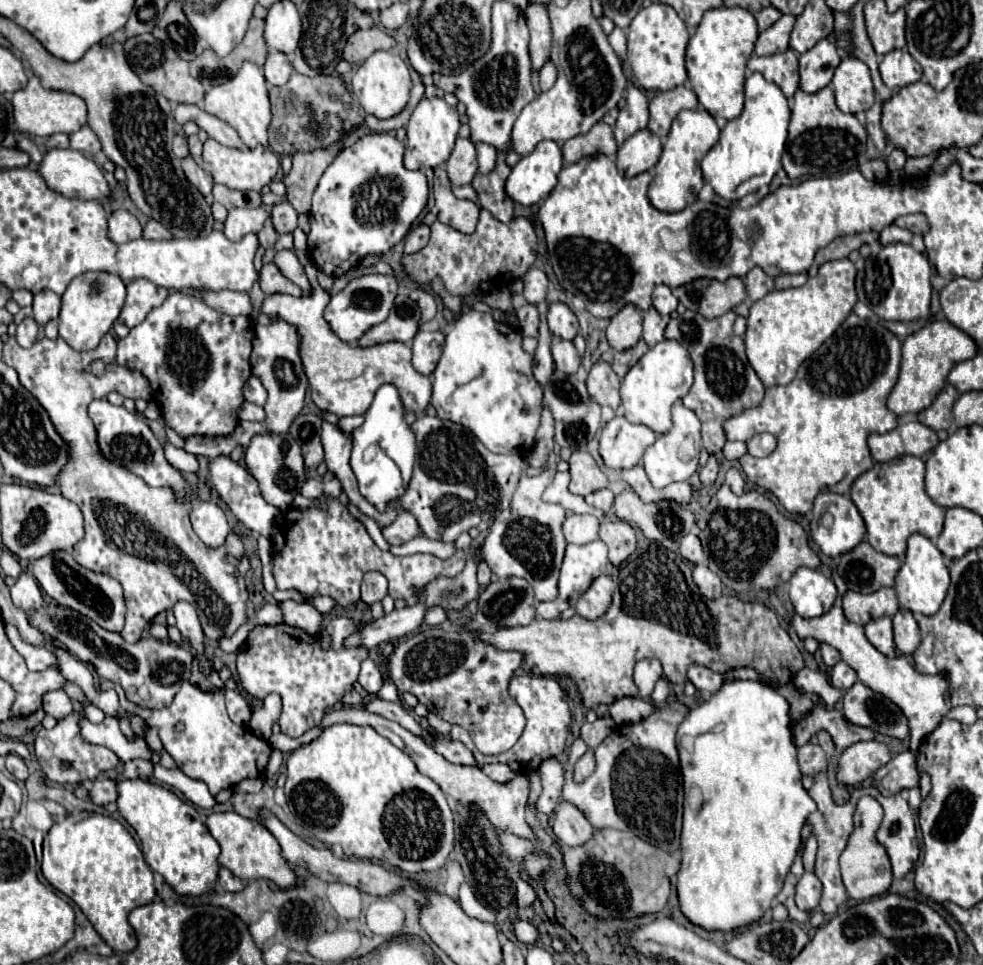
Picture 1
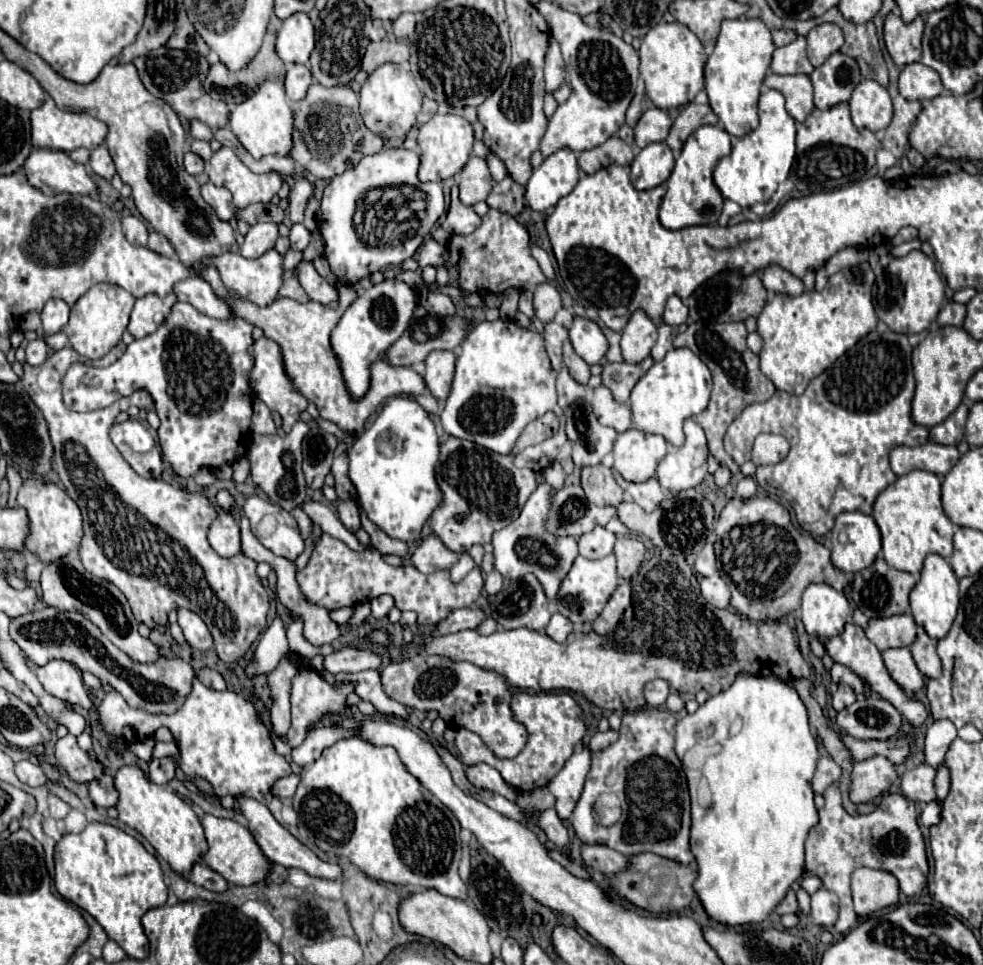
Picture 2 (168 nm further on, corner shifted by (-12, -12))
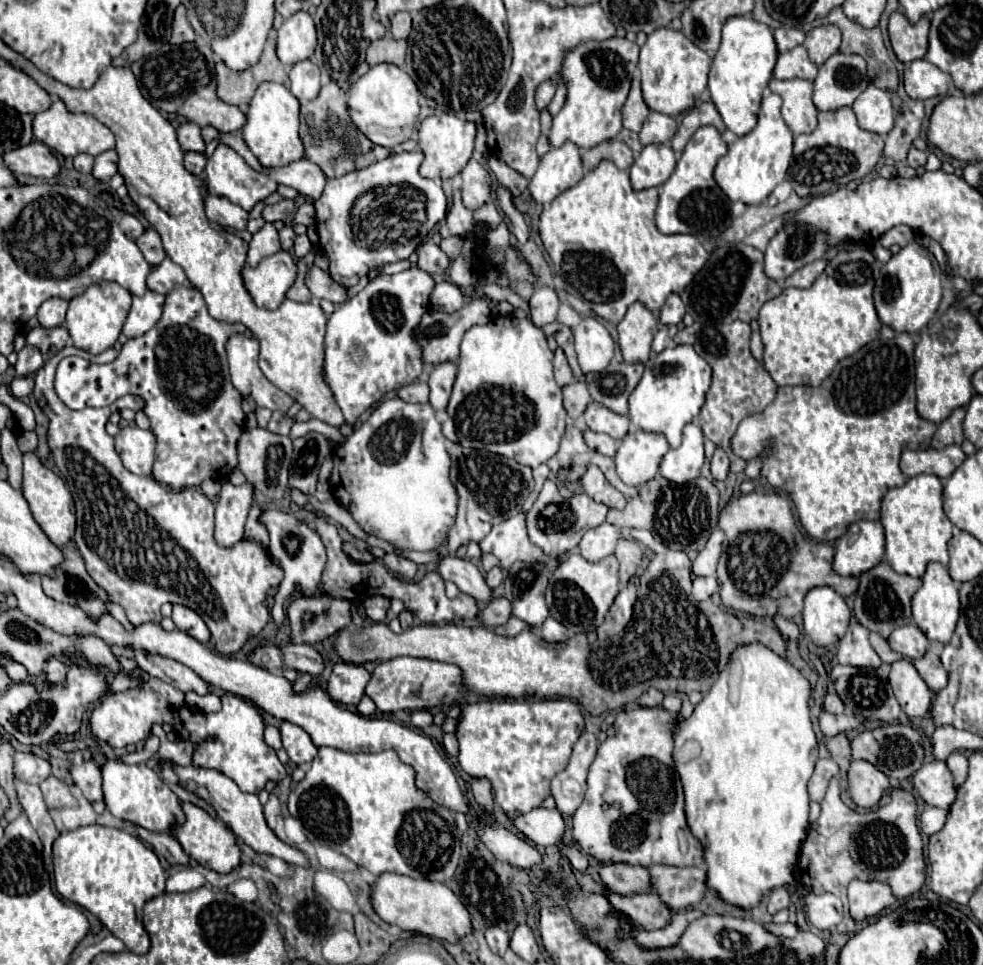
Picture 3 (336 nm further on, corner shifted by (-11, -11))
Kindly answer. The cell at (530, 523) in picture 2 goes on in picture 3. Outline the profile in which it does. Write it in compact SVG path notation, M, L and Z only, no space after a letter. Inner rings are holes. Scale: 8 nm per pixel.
M517 514L499 526L495 526L481 542L481 554L493 554L499 558L501 568L509 568L515 560L525 562L543 562L547 564L551 558L541 552L535 544L531 544L525 528L525 516Z

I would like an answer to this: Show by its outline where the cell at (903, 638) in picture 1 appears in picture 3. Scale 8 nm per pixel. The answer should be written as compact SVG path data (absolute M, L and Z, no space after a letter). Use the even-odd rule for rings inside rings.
M929 650L923 658L919 660L913 660L913 666L917 668L919 676L925 680L925 684L933 690L933 692L939 692L947 686L947 670L943 668L939 656Z

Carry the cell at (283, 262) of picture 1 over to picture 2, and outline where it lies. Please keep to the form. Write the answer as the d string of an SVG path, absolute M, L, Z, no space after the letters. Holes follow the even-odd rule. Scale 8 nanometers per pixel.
M300 261L296 265L298 269L298 279L300 279L300 285L302 289L308 293L308 297L316 303L322 303L322 305L330 305L332 301L338 299L338 293L332 285L328 285L314 269L314 265L310 261Z

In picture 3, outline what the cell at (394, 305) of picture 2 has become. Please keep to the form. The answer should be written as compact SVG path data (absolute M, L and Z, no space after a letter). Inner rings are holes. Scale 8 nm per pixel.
M409 268L393 276L379 274L369 280L359 294L337 306L327 318L323 378L331 388L347 424L353 424L387 392L409 386L421 376L423 350L415 342L413 330L419 326L421 316L429 310L429 296L433 288L435 280L419 268ZM355 342L367 352L361 366L353 364L349 358L349 350Z

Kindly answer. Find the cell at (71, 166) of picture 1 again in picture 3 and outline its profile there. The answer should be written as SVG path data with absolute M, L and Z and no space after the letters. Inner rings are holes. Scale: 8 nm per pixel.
M33 140L27 146L9 150L7 154L3 154L3 162L11 172L19 176L55 178L59 174L57 158L51 154L51 150L45 144L37 140Z

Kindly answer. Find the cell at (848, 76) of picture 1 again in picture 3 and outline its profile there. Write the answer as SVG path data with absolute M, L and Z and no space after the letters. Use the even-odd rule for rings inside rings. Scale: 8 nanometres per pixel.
M873 84L855 100L853 112L859 120L859 126L875 134L887 134L895 124L895 112L889 92Z

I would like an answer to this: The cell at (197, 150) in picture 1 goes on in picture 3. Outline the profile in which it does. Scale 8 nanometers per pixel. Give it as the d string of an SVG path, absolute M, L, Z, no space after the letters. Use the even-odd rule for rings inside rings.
M185 122L177 128L177 138L179 138L179 146L187 152L205 152L205 142L201 138L201 128L195 126L193 122Z

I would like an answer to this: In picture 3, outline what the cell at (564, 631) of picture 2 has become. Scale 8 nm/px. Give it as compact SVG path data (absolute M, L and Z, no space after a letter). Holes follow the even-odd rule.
M547 618L543 622L543 626L539 628L539 636L545 642L565 642L569 638L569 630L561 622L557 622L555 618Z

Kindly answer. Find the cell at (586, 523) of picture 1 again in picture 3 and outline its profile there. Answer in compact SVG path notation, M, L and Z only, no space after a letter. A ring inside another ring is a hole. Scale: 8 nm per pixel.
M605 522L605 524L585 532L583 540L579 542L579 552L581 552L581 556L585 560L599 562L599 560L603 560L603 558L613 554L619 536L621 536L619 528L615 528L615 526Z

